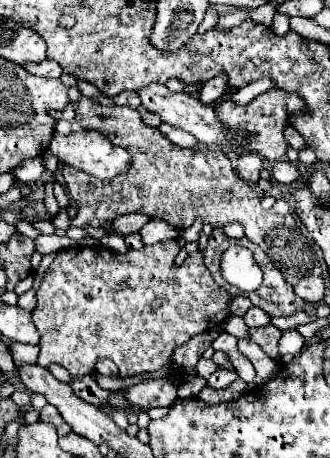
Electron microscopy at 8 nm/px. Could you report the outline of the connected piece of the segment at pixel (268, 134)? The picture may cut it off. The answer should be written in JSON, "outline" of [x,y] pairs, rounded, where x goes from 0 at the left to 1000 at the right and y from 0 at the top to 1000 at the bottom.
{"outline":[[[852,194],[803,199],[785,212],[773,212],[755,229],[712,229],[706,221],[682,221],[652,238],[652,247],[658,247],[658,255],[664,255],[664,264],[676,273],[688,273],[688,277],[736,277],[736,282],[761,286],[767,303],[742,325],[761,330],[761,334],[785,334],[791,343],[803,343],[815,352],[864,343],[870,312],[864,312],[864,299],[858,299],[858,277],[876,273],[870,255],[882,247],[906,247],[906,242],[918,242],[912,212],[900,203],[864,203]]]}

